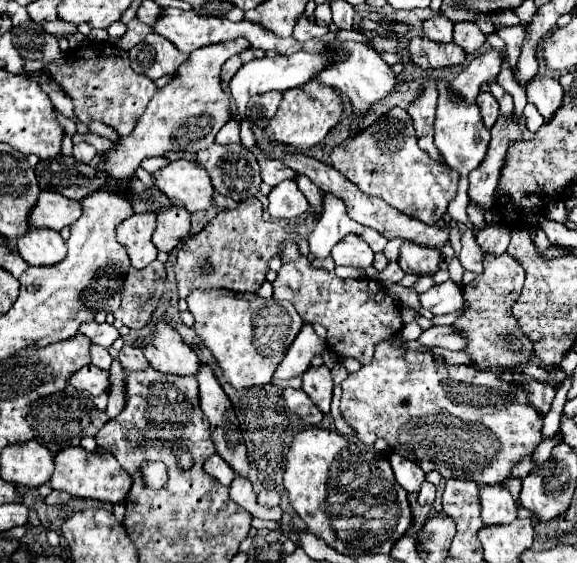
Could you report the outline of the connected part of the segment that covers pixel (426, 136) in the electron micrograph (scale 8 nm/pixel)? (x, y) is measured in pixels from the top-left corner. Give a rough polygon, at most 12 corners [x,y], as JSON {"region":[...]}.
{"region":[[426,78],[420,96],[408,106],[420,148],[434,160],[432,122],[438,100],[434,78]]}

